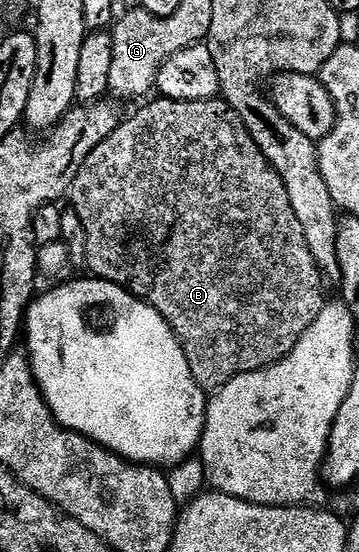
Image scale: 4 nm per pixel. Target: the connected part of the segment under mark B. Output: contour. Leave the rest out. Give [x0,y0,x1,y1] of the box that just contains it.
[68,97,328,392]

